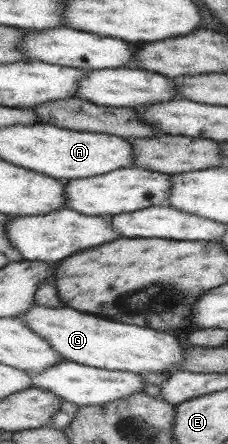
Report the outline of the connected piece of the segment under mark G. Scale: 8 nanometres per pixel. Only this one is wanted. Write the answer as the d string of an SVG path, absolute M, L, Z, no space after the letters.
M34 303L26 314L18 317L28 328L63 356L64 361L84 364L104 370L172 374L179 370L180 361L184 361L180 342L164 331L150 330L130 326L131 323L111 322L98 316L73 310L71 307L52 308Z

